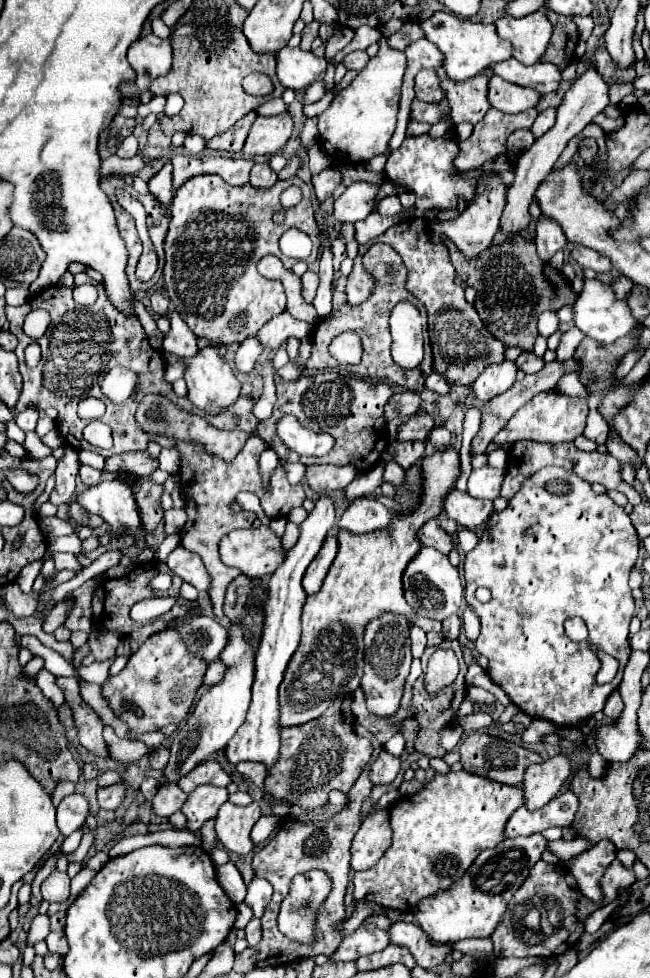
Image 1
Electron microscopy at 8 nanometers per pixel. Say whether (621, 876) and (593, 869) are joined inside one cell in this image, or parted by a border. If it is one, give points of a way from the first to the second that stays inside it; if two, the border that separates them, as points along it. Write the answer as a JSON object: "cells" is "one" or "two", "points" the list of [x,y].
{"cells":"two","points":[[606,904],[601,880],[610,863],[617,859]]}

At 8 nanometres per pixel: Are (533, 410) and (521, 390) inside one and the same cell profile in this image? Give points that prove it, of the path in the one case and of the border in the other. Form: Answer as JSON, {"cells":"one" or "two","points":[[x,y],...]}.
{"cells":"two","points":[[493,442],[494,437],[506,426],[506,423],[518,409],[521,409],[538,393],[549,392]]}

